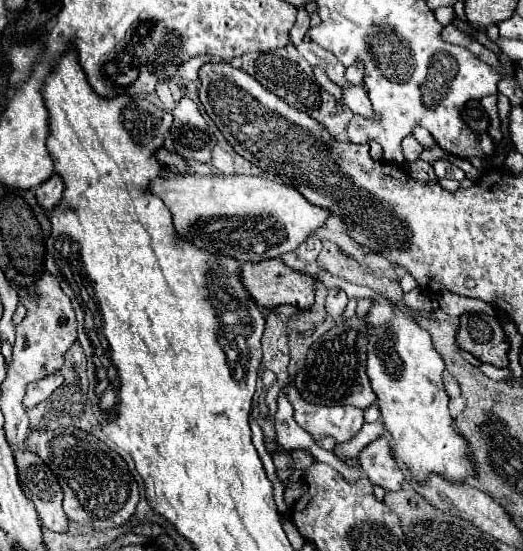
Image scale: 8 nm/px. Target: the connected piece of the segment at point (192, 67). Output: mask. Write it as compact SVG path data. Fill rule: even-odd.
M194 57L194 59L190 59L190 61L186 61L182 67L180 67L180 75L184 77L184 79L190 79L190 81L194 81L194 79L198 79L198 69L204 65L204 63L208 63L210 61L210 57Z

